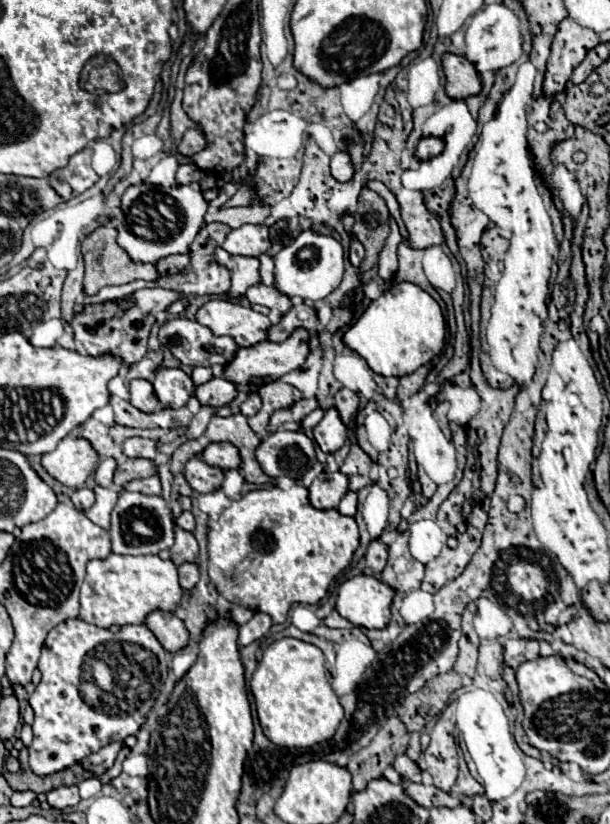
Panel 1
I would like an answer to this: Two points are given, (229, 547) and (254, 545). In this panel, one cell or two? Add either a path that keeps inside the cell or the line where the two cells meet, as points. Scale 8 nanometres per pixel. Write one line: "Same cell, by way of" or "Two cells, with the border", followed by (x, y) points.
Same cell, by way of (243, 547)

